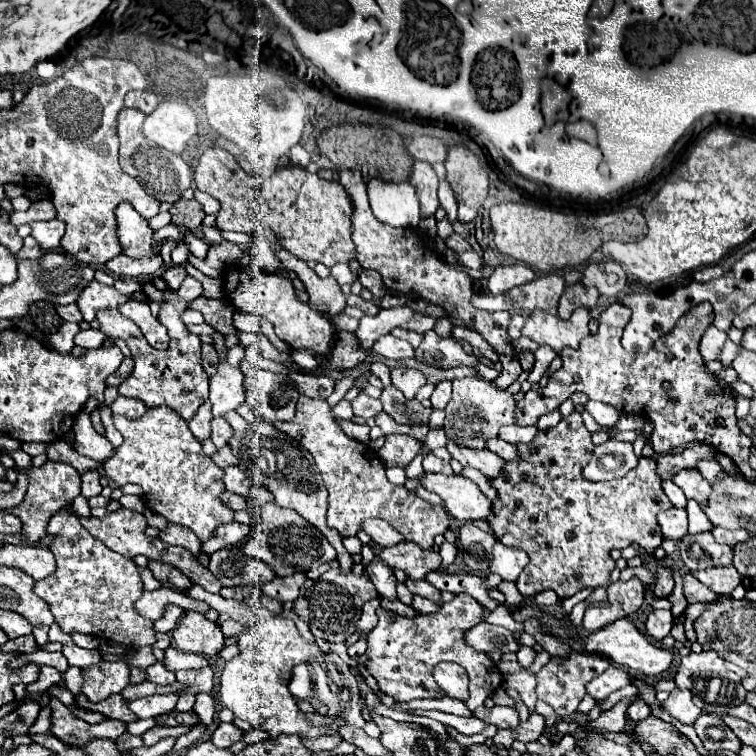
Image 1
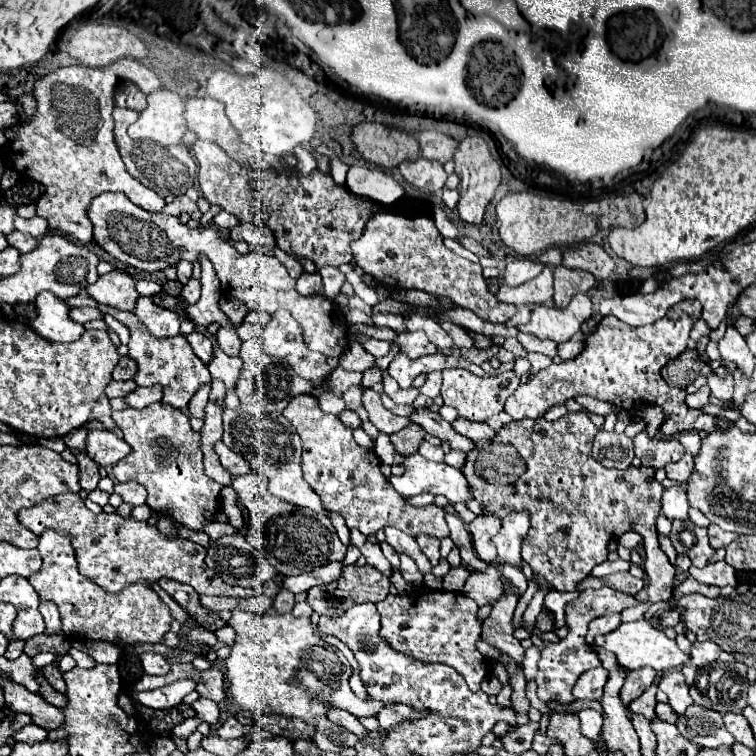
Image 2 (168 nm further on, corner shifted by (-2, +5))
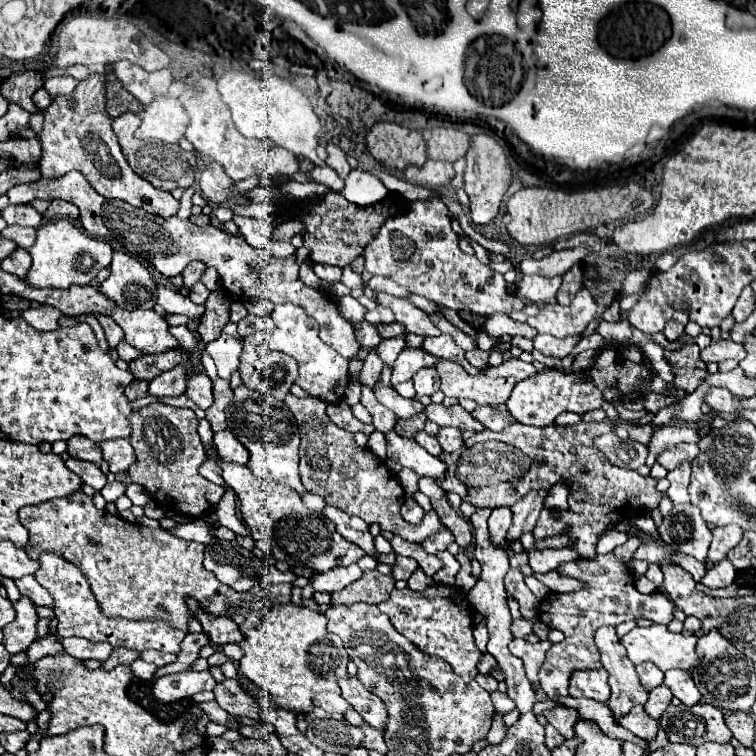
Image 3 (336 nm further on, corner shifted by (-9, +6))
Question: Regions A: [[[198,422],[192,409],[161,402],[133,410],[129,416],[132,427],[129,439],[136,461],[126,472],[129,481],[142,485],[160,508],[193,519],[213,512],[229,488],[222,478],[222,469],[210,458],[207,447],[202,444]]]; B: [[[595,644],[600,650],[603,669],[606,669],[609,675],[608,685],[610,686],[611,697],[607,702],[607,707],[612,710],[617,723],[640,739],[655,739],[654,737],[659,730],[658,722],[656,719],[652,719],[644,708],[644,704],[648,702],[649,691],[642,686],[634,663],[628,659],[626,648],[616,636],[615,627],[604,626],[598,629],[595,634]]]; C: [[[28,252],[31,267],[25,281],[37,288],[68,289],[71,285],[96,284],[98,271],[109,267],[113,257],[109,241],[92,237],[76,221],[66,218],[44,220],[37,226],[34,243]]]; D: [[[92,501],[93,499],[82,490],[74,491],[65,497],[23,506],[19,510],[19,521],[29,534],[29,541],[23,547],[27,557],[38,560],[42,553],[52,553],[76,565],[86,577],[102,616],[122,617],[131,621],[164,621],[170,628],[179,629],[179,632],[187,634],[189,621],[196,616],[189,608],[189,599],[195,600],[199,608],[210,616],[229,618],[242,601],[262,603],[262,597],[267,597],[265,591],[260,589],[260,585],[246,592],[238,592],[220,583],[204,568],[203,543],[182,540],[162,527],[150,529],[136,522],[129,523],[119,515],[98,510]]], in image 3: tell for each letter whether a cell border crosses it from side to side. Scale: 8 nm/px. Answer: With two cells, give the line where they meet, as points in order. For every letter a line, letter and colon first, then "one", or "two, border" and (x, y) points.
A: two, border (208, 455), (198, 471), (205, 478), (220, 485), (224, 490)
B: two, border (643, 706), (636, 704), (616, 719)
C: one
D: one

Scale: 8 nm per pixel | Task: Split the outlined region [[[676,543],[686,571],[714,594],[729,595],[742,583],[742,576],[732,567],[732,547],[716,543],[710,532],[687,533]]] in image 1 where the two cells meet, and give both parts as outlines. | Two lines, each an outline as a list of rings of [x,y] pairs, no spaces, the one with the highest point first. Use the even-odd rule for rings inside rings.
[[[710,532],[687,533],[676,543],[688,572],[732,566],[732,547],[716,543]]]
[[[732,566],[692,571],[691,575],[718,596],[729,595],[733,589],[742,583],[742,576]]]

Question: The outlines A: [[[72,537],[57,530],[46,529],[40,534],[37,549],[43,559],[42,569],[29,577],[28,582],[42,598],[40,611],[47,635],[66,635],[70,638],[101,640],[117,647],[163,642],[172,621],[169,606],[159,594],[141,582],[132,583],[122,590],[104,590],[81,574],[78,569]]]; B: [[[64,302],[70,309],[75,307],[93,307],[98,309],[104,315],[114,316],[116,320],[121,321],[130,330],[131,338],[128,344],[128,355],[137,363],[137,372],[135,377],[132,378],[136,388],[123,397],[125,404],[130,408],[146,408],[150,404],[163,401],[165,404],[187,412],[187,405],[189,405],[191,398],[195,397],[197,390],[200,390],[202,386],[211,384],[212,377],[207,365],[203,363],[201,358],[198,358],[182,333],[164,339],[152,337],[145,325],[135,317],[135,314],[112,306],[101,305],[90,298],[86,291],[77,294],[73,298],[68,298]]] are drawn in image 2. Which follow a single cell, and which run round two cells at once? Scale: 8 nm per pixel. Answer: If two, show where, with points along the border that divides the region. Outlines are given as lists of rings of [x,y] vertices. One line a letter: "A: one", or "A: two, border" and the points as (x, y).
A: two, border (42, 600), (52, 601), (56, 606), (59, 612), (61, 631), (64, 634)
B: two, border (136, 387), (157, 384), (161, 387), (162, 400)

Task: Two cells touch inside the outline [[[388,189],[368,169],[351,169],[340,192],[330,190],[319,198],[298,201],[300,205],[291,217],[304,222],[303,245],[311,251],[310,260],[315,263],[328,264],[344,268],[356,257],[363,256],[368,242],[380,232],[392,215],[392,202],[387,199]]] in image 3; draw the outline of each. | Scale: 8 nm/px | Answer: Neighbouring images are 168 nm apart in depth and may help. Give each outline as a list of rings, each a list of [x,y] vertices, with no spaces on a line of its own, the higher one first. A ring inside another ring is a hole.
[[[351,169],[345,179],[344,188],[340,195],[350,204],[358,207],[375,206],[388,195],[388,189],[376,176],[369,173],[368,169]]]
[[[330,190],[322,197],[298,201],[300,207],[291,213],[291,217],[304,222],[303,245],[311,251],[311,261],[344,268],[359,255],[363,256],[368,242],[378,235],[385,221],[391,218],[393,200],[384,198],[375,206],[358,207],[346,201],[340,192]]]

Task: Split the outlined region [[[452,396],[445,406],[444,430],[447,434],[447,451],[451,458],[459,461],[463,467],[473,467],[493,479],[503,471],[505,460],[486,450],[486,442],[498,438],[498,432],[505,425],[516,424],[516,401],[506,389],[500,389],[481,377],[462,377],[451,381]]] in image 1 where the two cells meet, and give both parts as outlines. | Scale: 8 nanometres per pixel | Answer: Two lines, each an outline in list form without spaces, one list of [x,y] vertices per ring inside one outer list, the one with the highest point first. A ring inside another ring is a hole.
[[[462,377],[451,381],[452,396],[445,406],[444,430],[448,439],[462,447],[475,450],[486,449],[486,442],[498,438],[498,432],[505,425],[516,424],[516,401],[506,389],[500,389],[481,377]]]
[[[452,439],[447,440],[447,451],[451,458],[459,461],[463,467],[473,467],[485,474],[486,477],[493,479],[503,471],[505,460],[495,455],[492,451],[481,449],[475,450],[469,447],[462,447],[458,443],[452,442]]]

